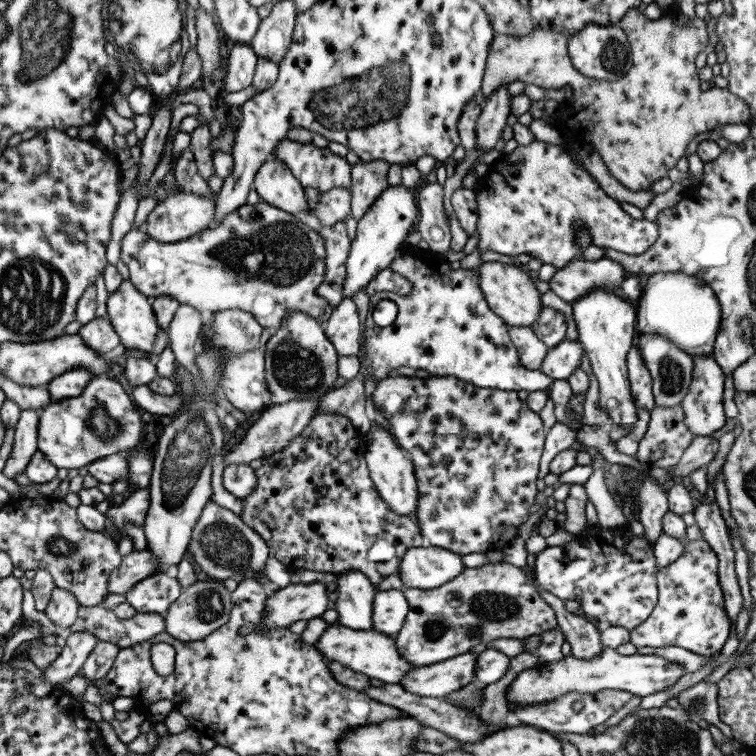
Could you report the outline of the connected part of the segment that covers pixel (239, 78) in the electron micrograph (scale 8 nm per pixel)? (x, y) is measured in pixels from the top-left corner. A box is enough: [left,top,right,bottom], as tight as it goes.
[222,44,257,93]

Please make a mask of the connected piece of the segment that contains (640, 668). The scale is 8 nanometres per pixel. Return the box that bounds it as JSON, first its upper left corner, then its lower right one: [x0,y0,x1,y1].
[505,647,684,708]

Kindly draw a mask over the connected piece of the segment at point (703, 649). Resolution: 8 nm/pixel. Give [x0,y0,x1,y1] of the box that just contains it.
[630,538,733,656]

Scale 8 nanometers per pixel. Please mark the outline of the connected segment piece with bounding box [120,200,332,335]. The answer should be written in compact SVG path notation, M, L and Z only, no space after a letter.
M265 204L239 206L222 223L185 240L160 243L133 227L120 244L129 282L149 298L170 296L206 314L237 308L252 314L270 335L288 312L304 312L323 326L332 306L317 293L324 279L324 242L319 233L288 212Z

